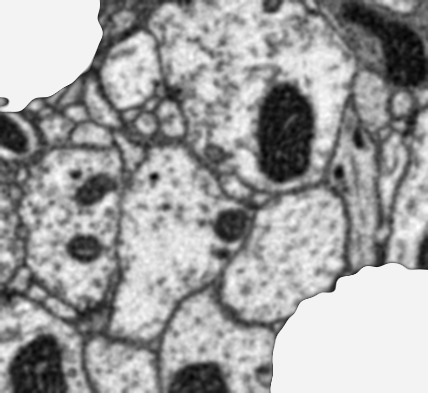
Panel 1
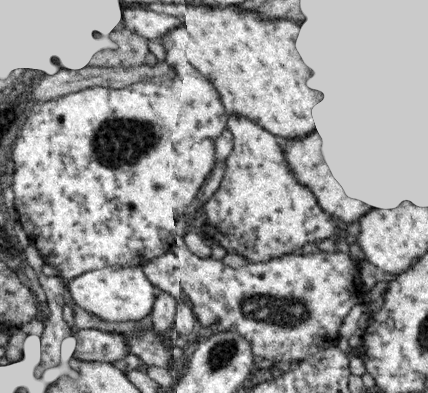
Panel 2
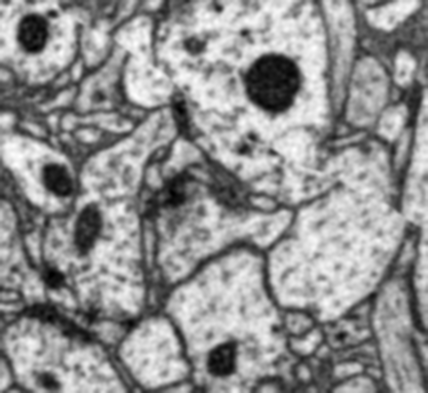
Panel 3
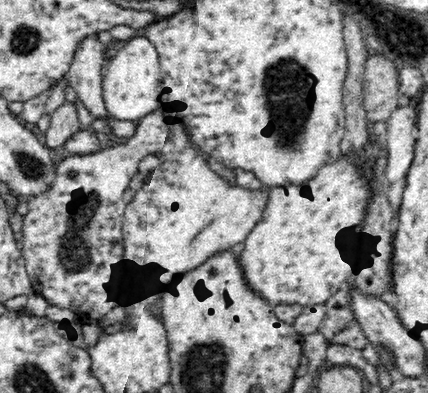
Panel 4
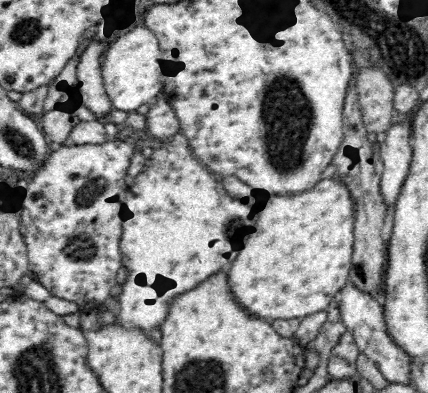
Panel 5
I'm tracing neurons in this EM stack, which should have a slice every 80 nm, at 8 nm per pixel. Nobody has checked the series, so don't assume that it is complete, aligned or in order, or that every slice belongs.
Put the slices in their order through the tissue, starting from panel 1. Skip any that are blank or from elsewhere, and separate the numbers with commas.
1, 5, 4, 2, 3

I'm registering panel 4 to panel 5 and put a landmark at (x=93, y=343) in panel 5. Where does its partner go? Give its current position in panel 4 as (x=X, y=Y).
(x=91, y=355)

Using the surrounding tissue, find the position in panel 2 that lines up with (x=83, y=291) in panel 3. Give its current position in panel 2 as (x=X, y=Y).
(x=337, y=307)

